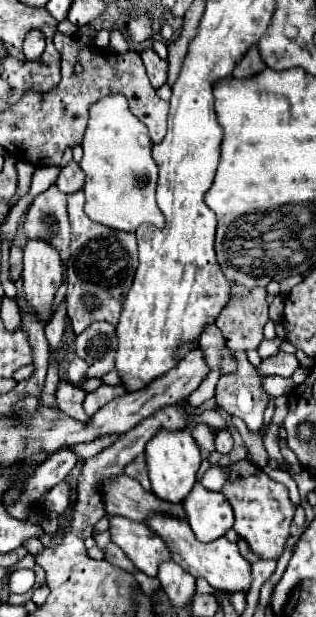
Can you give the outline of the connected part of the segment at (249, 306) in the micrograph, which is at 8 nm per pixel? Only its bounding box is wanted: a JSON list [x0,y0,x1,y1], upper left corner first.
[215,285,269,351]

